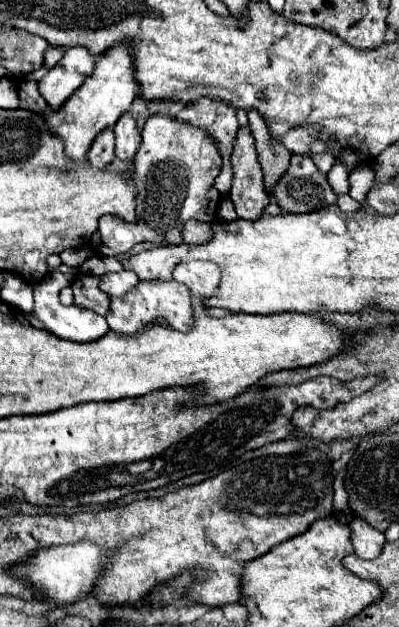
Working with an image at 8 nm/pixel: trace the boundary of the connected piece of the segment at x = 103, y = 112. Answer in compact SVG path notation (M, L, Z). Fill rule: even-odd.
M127 40L113 44L107 52L97 58L97 68L93 76L85 80L85 84L59 108L47 108L43 112L45 120L49 120L49 128L57 132L65 140L67 156L75 162L83 162L93 138L107 126L115 126L119 116L129 110L133 98L139 94L139 82L135 80L135 56L133 46Z

